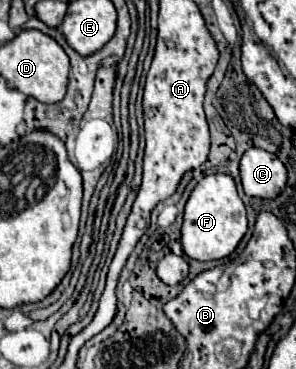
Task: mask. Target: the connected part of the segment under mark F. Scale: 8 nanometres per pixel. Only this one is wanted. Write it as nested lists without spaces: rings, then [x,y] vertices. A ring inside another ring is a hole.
[[[208,174],[192,190],[182,224],[182,248],[188,258],[194,260],[222,260],[228,258],[248,232],[246,208],[238,196],[238,188],[228,174]]]

